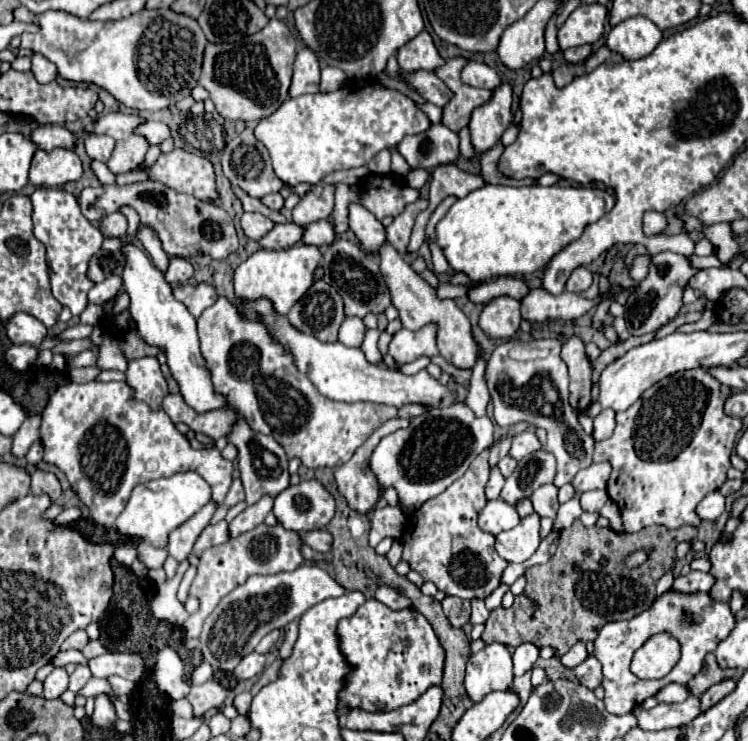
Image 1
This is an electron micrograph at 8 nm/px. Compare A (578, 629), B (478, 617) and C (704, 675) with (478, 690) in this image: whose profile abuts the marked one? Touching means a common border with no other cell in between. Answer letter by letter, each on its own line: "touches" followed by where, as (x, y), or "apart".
A: touches (501, 643)
B: apart
C: apart

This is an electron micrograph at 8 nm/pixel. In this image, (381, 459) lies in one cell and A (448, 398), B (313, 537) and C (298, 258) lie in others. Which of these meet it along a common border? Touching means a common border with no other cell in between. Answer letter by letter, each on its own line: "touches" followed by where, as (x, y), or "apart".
A: touches (443, 407)
B: apart
C: apart

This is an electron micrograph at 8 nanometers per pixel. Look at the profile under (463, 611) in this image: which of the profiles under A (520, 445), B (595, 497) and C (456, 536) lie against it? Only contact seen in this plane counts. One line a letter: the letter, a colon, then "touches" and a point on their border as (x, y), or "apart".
A: apart
B: apart
C: touches (458, 597)

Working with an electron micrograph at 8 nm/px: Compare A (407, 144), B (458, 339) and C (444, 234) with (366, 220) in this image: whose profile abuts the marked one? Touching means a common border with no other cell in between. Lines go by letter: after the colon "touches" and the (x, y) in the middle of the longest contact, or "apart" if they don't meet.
A: apart
B: touches (378, 247)
C: apart

